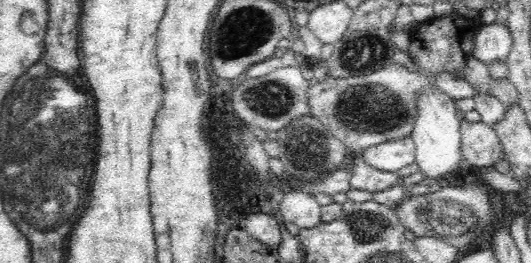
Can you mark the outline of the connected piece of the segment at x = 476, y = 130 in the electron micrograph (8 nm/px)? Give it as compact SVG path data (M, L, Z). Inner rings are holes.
M460 121L461 154L465 165L471 167L493 167L503 159L503 149L498 134L482 121Z

